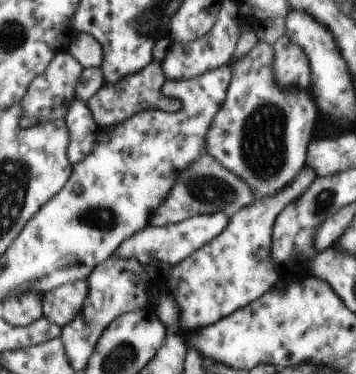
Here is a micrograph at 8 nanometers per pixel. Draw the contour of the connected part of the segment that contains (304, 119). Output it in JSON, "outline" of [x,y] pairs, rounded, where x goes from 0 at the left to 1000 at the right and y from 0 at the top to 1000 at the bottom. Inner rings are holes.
{"outline":[[[725,104],[719,120],[708,126],[691,150],[663,163],[646,163],[640,179],[646,179],[649,211],[638,238],[635,265],[629,267],[624,291],[601,310],[601,324],[596,324],[596,334],[590,334],[584,356],[579,356],[579,372],[573,372],[573,377],[579,377],[579,404],[584,404],[584,412],[593,417],[601,417],[604,425],[618,433],[618,441],[629,441],[646,463],[657,463],[657,468],[674,473],[691,495],[702,495],[702,505],[708,505],[708,516],[713,516],[713,532],[725,537],[725,532],[736,532],[736,527],[764,527],[764,521],[787,516],[792,505],[803,505],[803,500],[815,495],[820,473],[831,473],[831,468],[848,457],[848,447],[857,447],[860,420],[865,420],[862,398],[876,372],[876,356],[882,356],[882,340],[899,340],[893,334],[899,307],[890,294],[888,270],[882,270],[871,243],[854,243],[854,238],[848,238],[848,243],[831,243],[831,238],[787,238],[787,233],[781,233],[775,206],[770,206],[770,120],[742,115],[742,110]]]}

